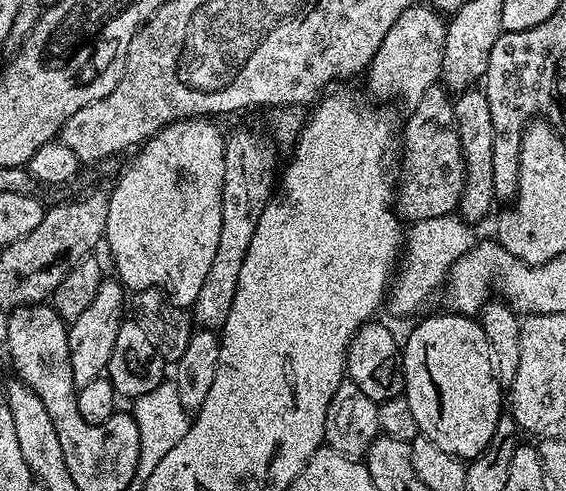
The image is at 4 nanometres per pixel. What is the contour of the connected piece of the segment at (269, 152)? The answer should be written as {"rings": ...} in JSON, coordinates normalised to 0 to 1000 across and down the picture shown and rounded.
{"rings":[[[420,263],[399,279],[389,495],[382,495],[375,546],[339,623],[341,652],[360,670],[390,672],[392,660],[403,650],[403,633],[410,633],[410,609],[417,609],[417,576],[424,576],[431,519],[438,519],[438,499],[445,495],[445,479],[452,479],[452,454],[459,454],[459,438],[488,383],[488,295],[472,273],[470,279],[449,263]]]}

